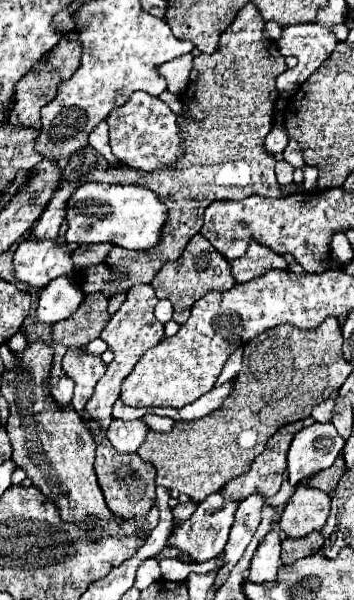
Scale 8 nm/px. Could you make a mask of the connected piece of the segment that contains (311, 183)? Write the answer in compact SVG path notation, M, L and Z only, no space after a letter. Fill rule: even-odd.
M308 164L302 166L302 172L304 172L304 190L306 192L314 190L316 182L318 182L318 172L314 170L314 166L308 166Z

